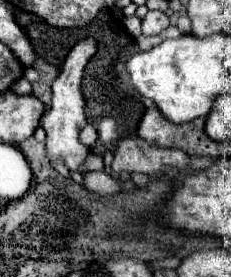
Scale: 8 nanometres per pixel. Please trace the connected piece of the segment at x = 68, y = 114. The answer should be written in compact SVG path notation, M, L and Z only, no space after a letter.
M85 38L85 42L79 42L77 46L73 46L73 52L69 52L69 58L65 58L65 66L61 66L61 74L57 74L57 78L53 82L51 110L45 112L43 118L41 118L41 126L47 132L47 142L45 144L47 144L49 158L51 160L61 158L69 170L79 170L79 166L83 164L83 160L89 154L89 148L85 148L79 142L79 132L87 124L87 120L85 120L85 100L83 100L83 94L81 94L81 78L83 78L85 64L93 56L93 50L97 50L97 42L93 42L93 38Z

